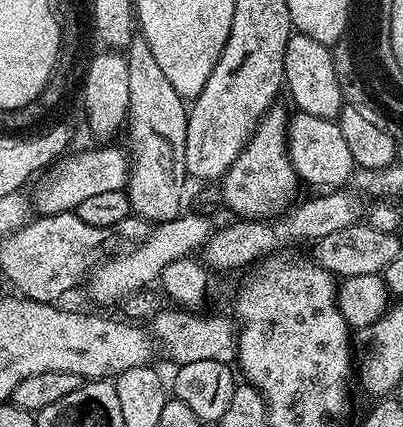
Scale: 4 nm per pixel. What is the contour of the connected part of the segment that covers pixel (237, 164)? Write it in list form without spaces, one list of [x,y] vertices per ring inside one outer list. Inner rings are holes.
[[[275,105],[256,125],[251,139],[244,145],[243,151],[233,161],[233,165],[224,173],[221,186],[223,188],[223,201],[226,210],[231,210],[235,217],[274,217],[288,210],[289,205],[296,202],[295,190],[301,187],[299,174],[293,169],[291,158],[287,152],[287,125],[289,111],[280,105]]]

